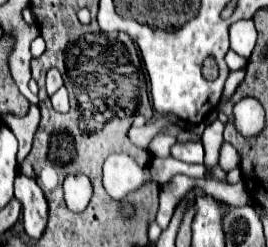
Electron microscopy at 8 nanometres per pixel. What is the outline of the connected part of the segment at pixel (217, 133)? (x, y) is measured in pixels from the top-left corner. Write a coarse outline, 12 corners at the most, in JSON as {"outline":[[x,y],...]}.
{"outline":[[219,119],[205,127],[201,143],[204,165],[217,165],[217,151],[223,143],[223,123]]}

